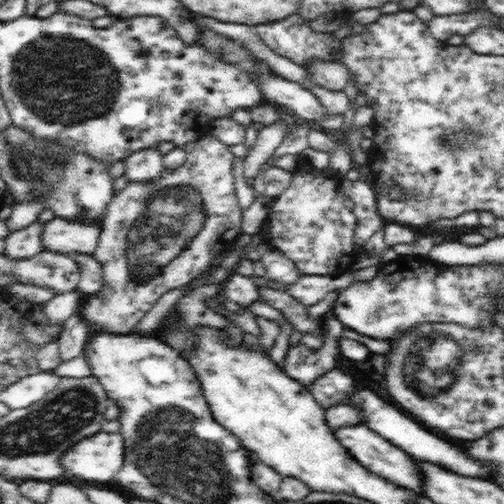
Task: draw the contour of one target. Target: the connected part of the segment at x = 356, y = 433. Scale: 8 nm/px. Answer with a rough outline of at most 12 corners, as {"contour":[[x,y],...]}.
{"contour":[[364,424],[333,433],[364,468],[424,494],[424,476],[404,450]]}

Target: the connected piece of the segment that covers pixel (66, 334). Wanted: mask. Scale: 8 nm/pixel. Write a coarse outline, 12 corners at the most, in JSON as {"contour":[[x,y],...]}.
{"contour":[[81,305],[64,323],[57,343],[62,361],[84,356],[88,321]]}

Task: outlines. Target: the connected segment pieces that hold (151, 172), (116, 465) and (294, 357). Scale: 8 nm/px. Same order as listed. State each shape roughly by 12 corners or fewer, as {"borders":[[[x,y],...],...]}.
{"borders":[[[158,148],[134,152],[125,160],[128,181],[151,181],[164,170]],[[97,432],[62,458],[62,481],[113,482],[125,462],[120,432]],[[328,314],[323,346],[290,345],[284,371],[310,386],[335,367],[345,326]]]}

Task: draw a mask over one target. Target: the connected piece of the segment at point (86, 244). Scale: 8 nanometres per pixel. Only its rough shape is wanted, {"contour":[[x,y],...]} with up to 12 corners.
{"contour":[[54,217],[43,224],[46,250],[93,256],[101,221]]}

